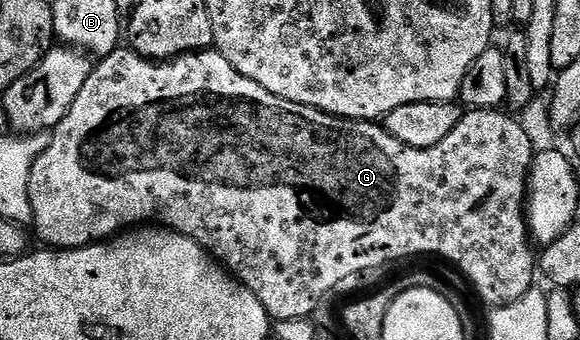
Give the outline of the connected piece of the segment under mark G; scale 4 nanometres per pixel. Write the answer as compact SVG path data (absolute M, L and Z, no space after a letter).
M117 49L113 53L102 56L92 66L89 81L85 81L85 85L81 89L81 93L77 93L77 101L73 101L73 105L69 109L69 113L63 118L58 125L50 132L51 140L45 149L45 153L41 153L41 157L37 157L37 161L33 165L33 169L29 173L29 205L33 209L33 231L44 239L46 246L51 249L66 249L69 247L88 247L90 243L98 243L106 241L122 232L124 229L134 228L136 225L162 225L170 231L181 233L185 237L189 237L193 241L197 241L197 245L207 248L213 258L218 259L238 282L245 284L249 290L257 297L257 301L261 301L261 305L265 305L268 315L272 320L278 321L282 319L311 319L318 309L319 302L330 293L334 287L339 287L343 283L343 279L351 279L354 275L359 275L362 271L367 271L370 267L383 267L386 263L391 263L394 259L403 259L406 255L440 255L443 259L448 259L451 263L456 263L463 270L463 275L469 282L475 286L475 291L484 299L485 302L491 303L492 308L504 307L513 301L517 301L517 297L524 295L537 279L537 251L533 246L533 240L527 230L527 216L525 214L525 204L527 202L527 176L531 173L531 160L533 158L533 150L531 151L531 135L518 123L510 114L502 115L502 110L493 111L477 111L468 110L466 114L459 120L459 124L453 129L453 133L449 133L449 137L445 137L445 141L437 141L437 145L433 145L429 149L417 149L416 147L406 147L401 141L397 141L397 137L393 137L387 132L386 126L380 125L375 121L364 121L361 119L342 119L336 115L331 115L327 111L318 111L315 107L309 105L297 105L293 101L285 101L281 97L277 97L273 93L269 93L269 89L261 89L261 85L257 85L257 81L249 81L249 77L245 77L241 73L237 73L237 69L233 69L233 65L229 65L229 61L225 61L225 57L214 49L204 49L202 51L193 51L185 55L177 55L173 59L166 61L156 61L154 59L144 59L143 56L137 54L136 51L130 49Z

